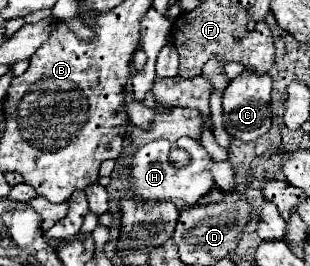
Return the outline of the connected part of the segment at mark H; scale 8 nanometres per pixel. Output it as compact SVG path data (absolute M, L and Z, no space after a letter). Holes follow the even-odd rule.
M181 137L174 143L165 139L158 139L155 142L149 142L147 146L139 148L137 154L131 160L131 170L129 170L129 190L147 200L147 202L157 202L157 200L171 200L175 204L181 202L181 206L185 204L197 204L201 198L205 198L209 192L213 192L215 188L215 180L211 174L211 164L213 158L205 152L205 148L199 142L187 137ZM172 145L183 148L185 152L191 154L191 164L185 168L175 168L167 158L169 158L169 150Z

